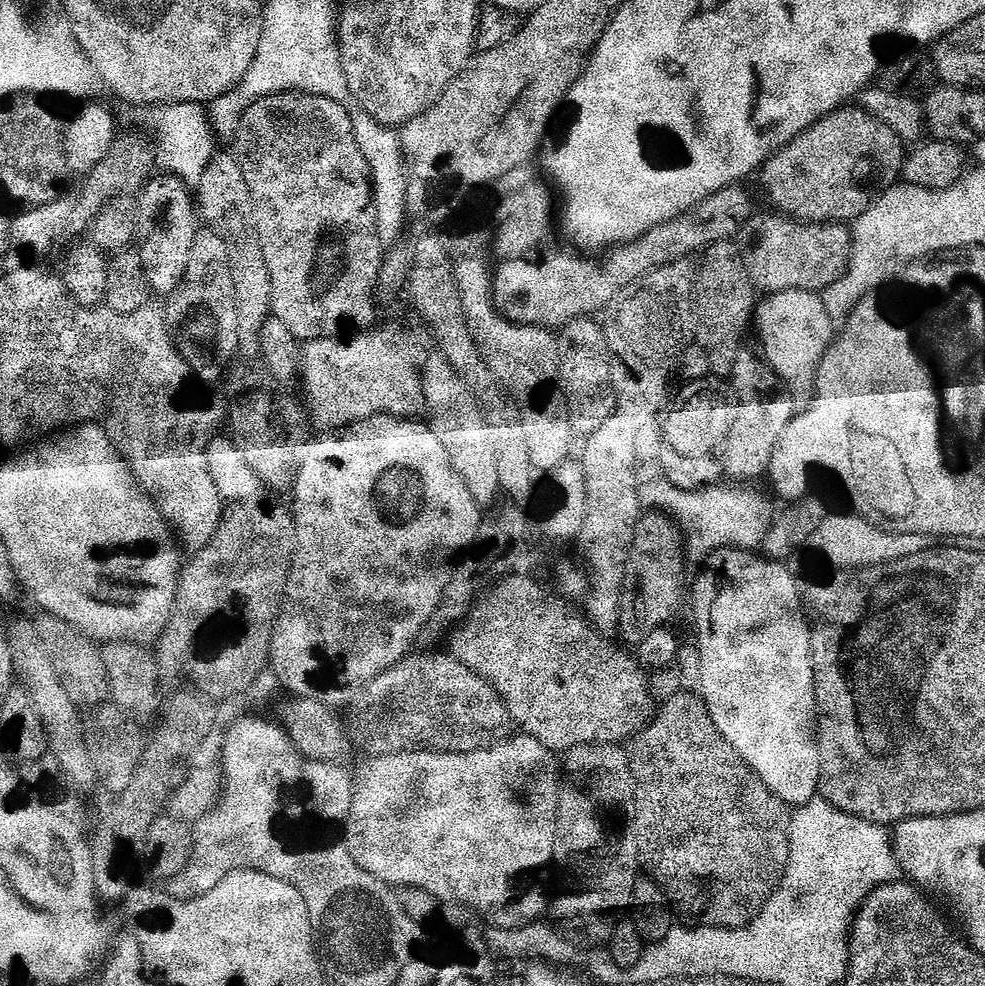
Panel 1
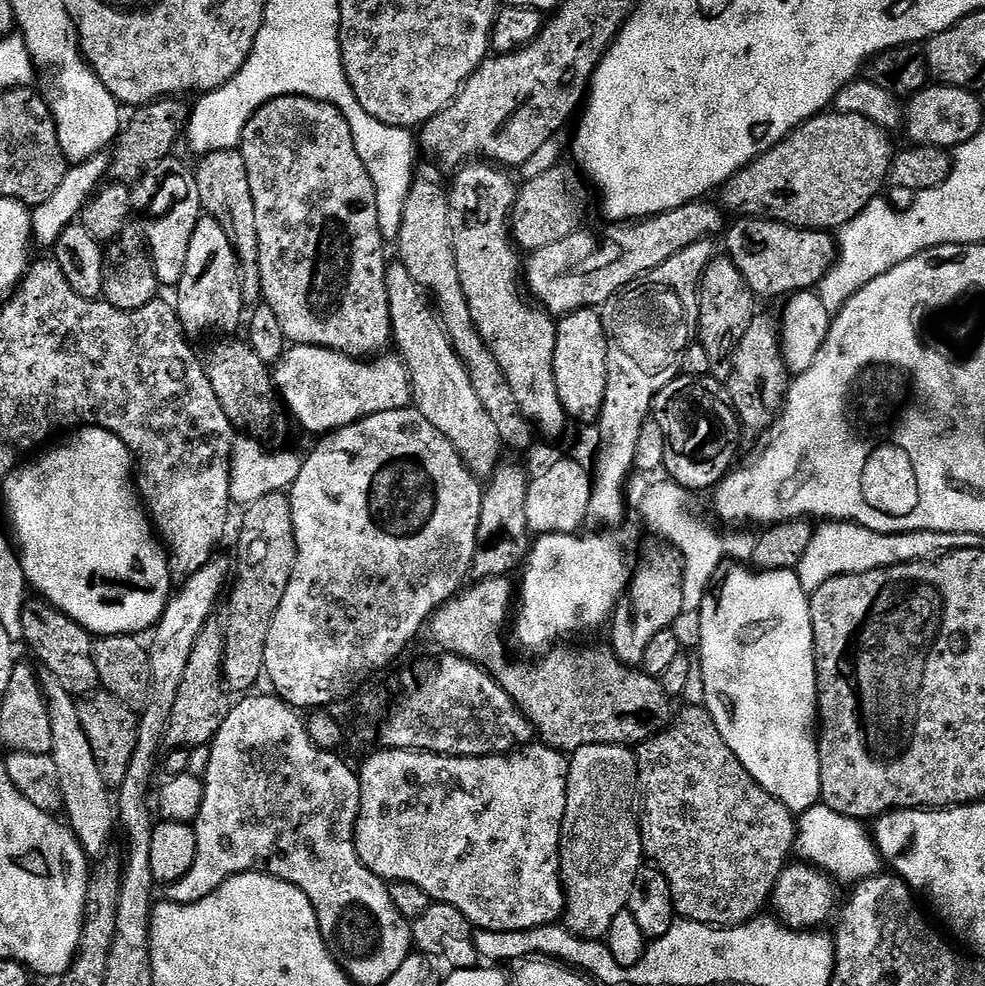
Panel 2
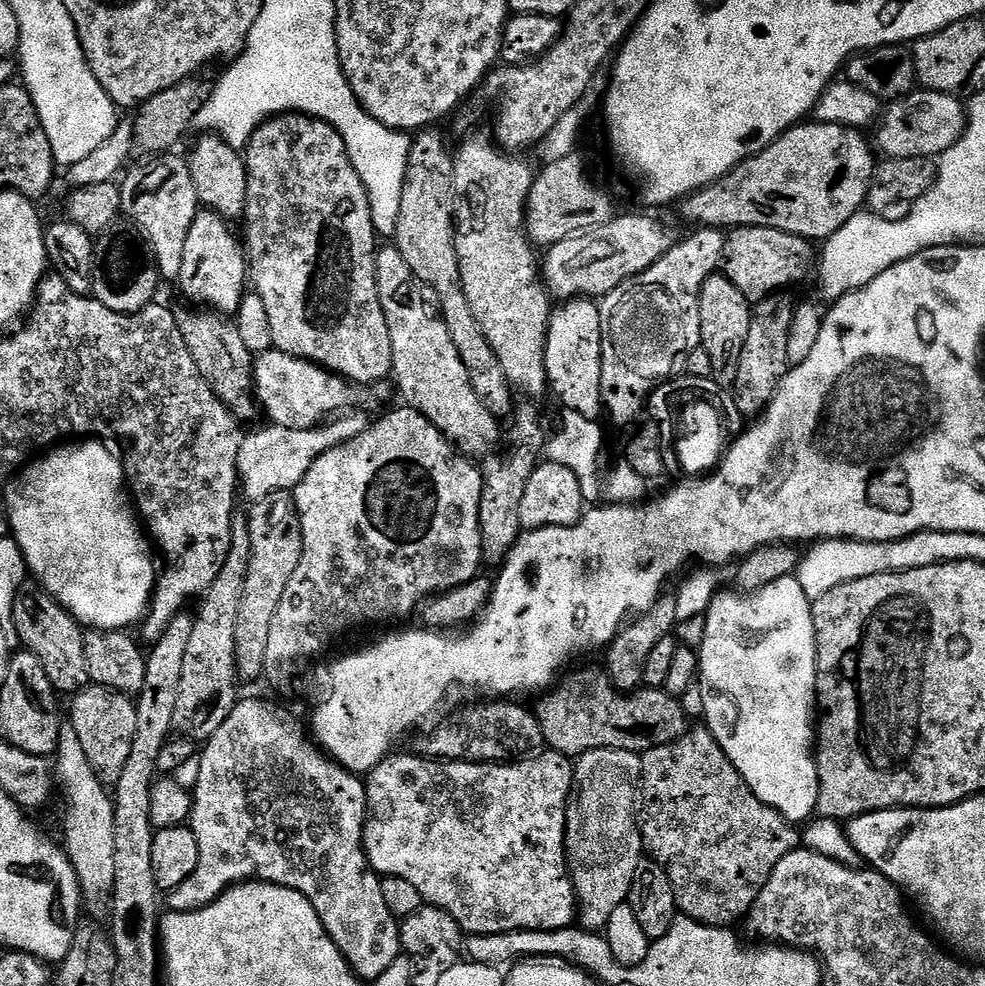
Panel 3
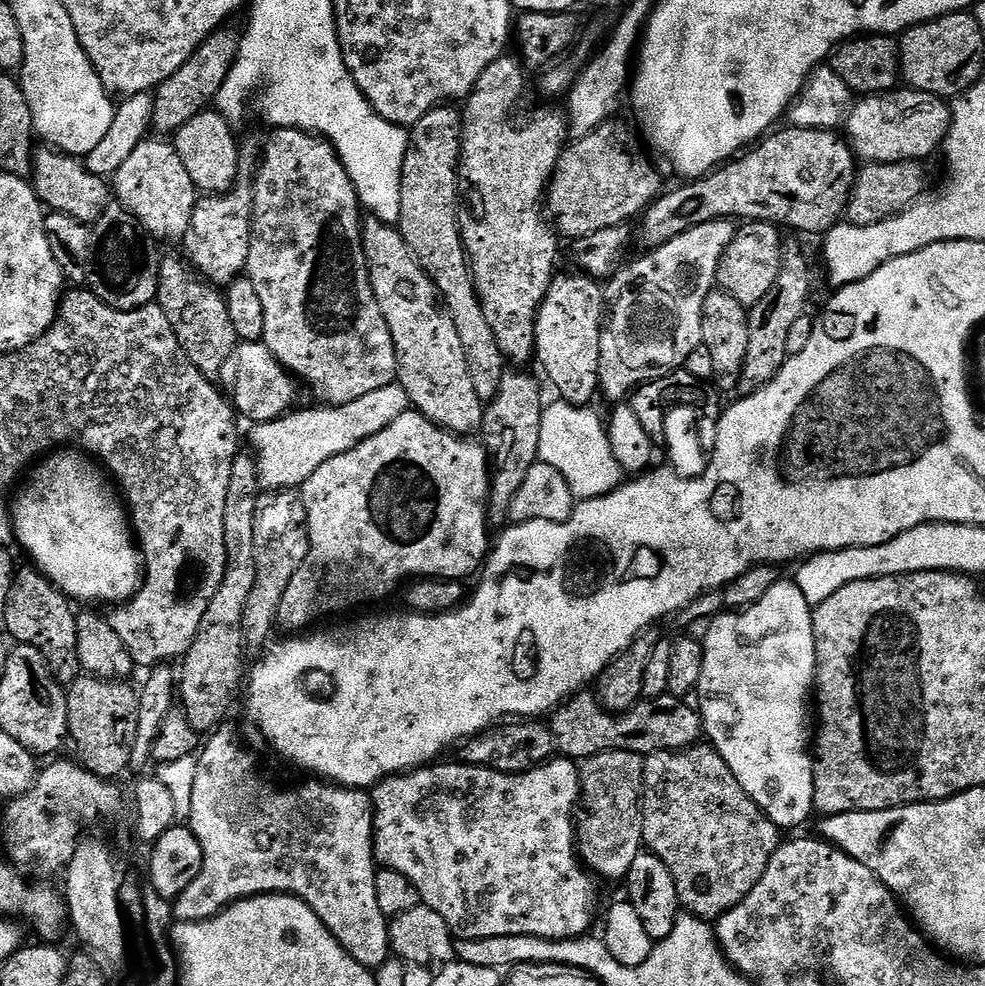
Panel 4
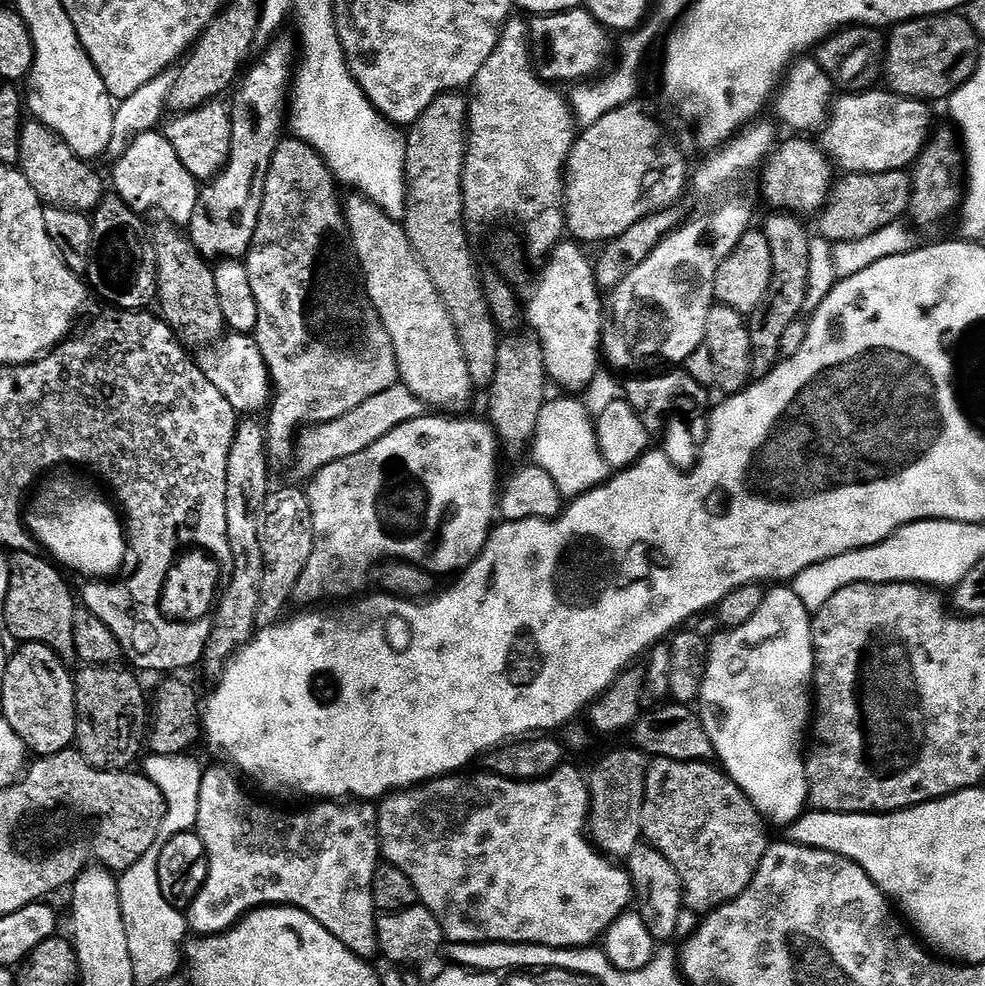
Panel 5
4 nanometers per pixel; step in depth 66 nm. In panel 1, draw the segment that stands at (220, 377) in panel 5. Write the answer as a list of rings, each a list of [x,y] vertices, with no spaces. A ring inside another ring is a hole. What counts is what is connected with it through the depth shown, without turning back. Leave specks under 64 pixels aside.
[[[382,324],[357,331],[347,338],[318,338],[303,345],[298,376],[301,381],[304,379],[303,399],[307,415],[315,427],[317,424],[320,430],[339,430],[375,416],[416,418],[421,415],[419,412],[425,411],[422,368],[412,349],[412,340],[398,325]]]

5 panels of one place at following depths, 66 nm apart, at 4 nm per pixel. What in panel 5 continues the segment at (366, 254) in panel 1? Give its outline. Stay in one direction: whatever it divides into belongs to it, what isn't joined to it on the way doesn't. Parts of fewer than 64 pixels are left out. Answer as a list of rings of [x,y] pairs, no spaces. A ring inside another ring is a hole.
[[[295,138],[281,139],[266,174],[258,230],[254,230],[246,257],[250,290],[258,306],[254,339],[268,367],[273,391],[266,409],[268,454],[273,461],[293,455],[294,441],[301,430],[342,418],[342,414],[350,414],[350,410],[362,406],[366,398],[374,398],[374,394],[382,394],[382,390],[390,390],[398,382],[390,334],[386,334],[380,315],[364,293],[358,265],[345,241],[336,237],[336,232],[343,233],[346,228],[342,200],[336,197],[336,188],[336,177],[309,144]]]

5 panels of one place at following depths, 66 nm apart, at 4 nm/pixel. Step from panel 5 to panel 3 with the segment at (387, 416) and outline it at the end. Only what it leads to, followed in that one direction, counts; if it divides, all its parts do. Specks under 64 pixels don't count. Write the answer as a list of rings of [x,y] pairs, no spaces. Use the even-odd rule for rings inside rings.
[[[349,410],[337,415],[331,422],[325,422],[306,430],[267,426],[268,428],[260,428],[257,432],[245,431],[240,437],[240,449],[238,450],[238,484],[242,489],[243,499],[245,496],[248,502],[255,502],[275,492],[295,490],[298,482],[302,482],[302,478],[306,478],[306,470],[310,470],[310,466],[314,466],[314,462],[322,454],[326,454],[326,450],[330,450],[342,442],[350,442],[350,438],[356,438],[358,434],[362,434],[368,429],[370,416],[360,411],[364,410]]]

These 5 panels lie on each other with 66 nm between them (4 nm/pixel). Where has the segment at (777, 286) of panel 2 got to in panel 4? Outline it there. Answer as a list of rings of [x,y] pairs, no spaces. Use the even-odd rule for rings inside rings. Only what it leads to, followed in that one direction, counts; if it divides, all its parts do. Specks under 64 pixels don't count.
[[[761,220],[741,223],[730,246],[726,246],[726,254],[722,254],[716,271],[719,291],[738,298],[738,302],[742,302],[747,309],[762,302],[762,298],[766,298],[766,290],[770,290],[778,278],[781,247],[782,232],[777,225]]]

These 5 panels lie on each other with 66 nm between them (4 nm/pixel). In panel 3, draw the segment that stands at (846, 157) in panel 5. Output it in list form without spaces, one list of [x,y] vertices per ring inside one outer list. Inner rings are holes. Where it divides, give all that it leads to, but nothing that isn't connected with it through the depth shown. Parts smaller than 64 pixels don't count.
[[[917,90],[905,96],[903,100],[891,101],[883,109],[878,120],[879,124],[880,129],[876,132],[876,140],[874,136],[874,144],[881,153],[884,151],[883,155],[887,159],[918,158],[919,156],[939,158],[943,152],[950,150],[950,146],[954,146],[962,138],[962,134],[968,128],[968,114],[965,101],[960,96],[951,96],[945,92]]]

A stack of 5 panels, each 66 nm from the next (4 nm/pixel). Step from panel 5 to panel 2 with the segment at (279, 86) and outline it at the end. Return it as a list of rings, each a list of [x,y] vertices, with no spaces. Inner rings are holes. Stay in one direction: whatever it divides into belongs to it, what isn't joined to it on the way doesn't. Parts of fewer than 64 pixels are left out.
[[[201,215],[198,226],[194,226],[194,235],[190,237],[190,250],[186,254],[186,270],[182,270],[182,282],[176,285],[174,295],[177,296],[177,300],[174,300],[176,317],[184,327],[184,335],[189,338],[204,336],[207,332],[232,334],[239,324],[241,327],[246,305],[240,285],[240,264],[236,261],[234,246],[230,246],[230,238],[226,238],[226,230],[222,230],[222,226],[218,226],[218,222],[214,222],[210,215]]]

